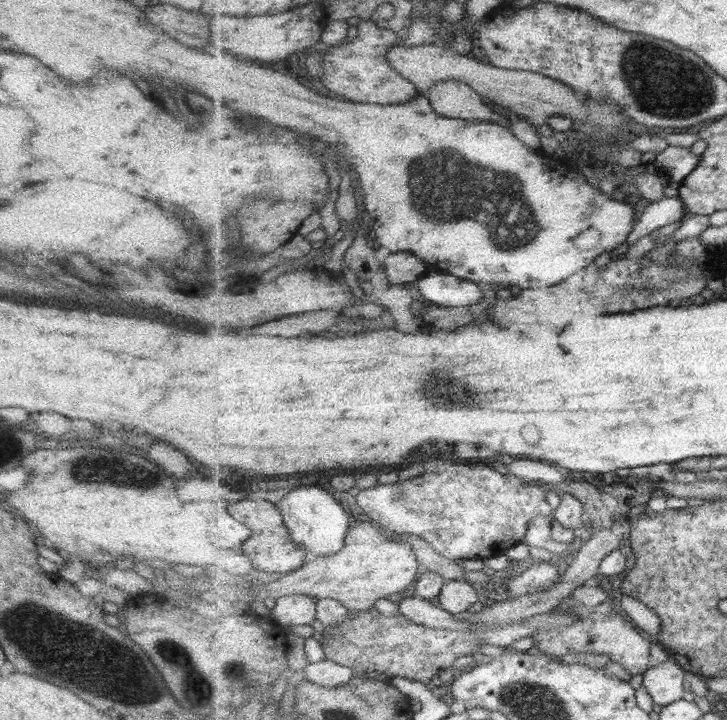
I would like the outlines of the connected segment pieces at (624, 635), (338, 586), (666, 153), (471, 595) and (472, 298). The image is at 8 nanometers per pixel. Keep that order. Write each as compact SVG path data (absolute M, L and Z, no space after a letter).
M583 586L576 588L556 610L572 610L580 616L577 622L560 627L539 629L532 634L535 640L534 650L551 655L554 658L565 654L581 655L582 653L606 654L612 662L621 664L631 676L643 675L656 662L651 657L652 638L635 629L633 620L625 620L613 610L613 598L609 595L608 586Z
M362 518L350 528L344 550L331 557L310 557L299 570L273 578L273 582L263 586L263 594L278 598L293 591L306 592L318 600L331 598L342 602L350 611L366 611L373 609L379 598L411 593L419 579L417 572L419 562L409 542L388 538L379 525Z
M670 146L655 158L655 165L667 174L668 180L681 183L700 163L702 154L695 155L689 148Z
M453 580L446 583L439 596L439 605L453 615L465 612L482 600L482 588L464 580Z
M431 272L416 283L420 294L437 306L473 306L483 300L481 285L447 272Z

